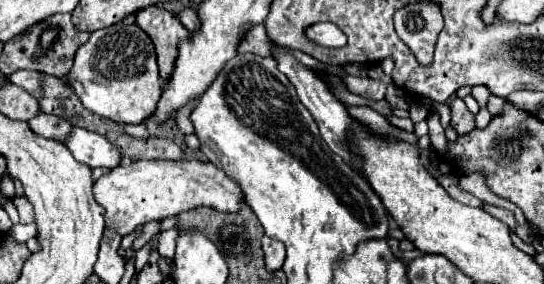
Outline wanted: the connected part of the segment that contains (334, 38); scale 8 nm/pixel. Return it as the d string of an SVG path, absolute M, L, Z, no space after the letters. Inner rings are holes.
M330 22L312 24L310 28L306 28L306 38L324 48L342 48L346 44L346 34L336 24Z

